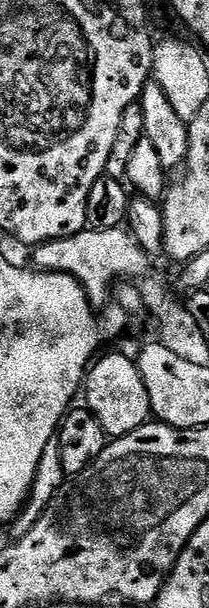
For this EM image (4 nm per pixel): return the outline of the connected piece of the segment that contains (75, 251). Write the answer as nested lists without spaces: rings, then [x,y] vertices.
[[[114,227],[104,231],[84,229],[81,233],[64,239],[40,243],[34,251],[36,268],[72,275],[85,289],[87,298],[95,305],[109,299],[117,281],[135,281],[146,276],[149,271],[146,267],[149,263],[147,254],[137,245],[130,230],[123,227]]]

